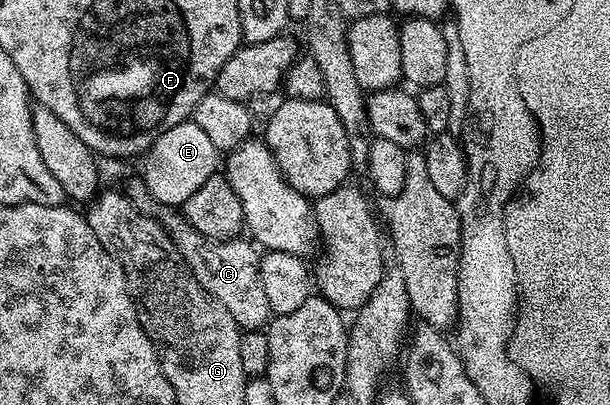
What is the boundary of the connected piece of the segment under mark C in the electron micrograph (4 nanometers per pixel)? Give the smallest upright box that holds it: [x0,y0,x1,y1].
[122,177,272,331]

